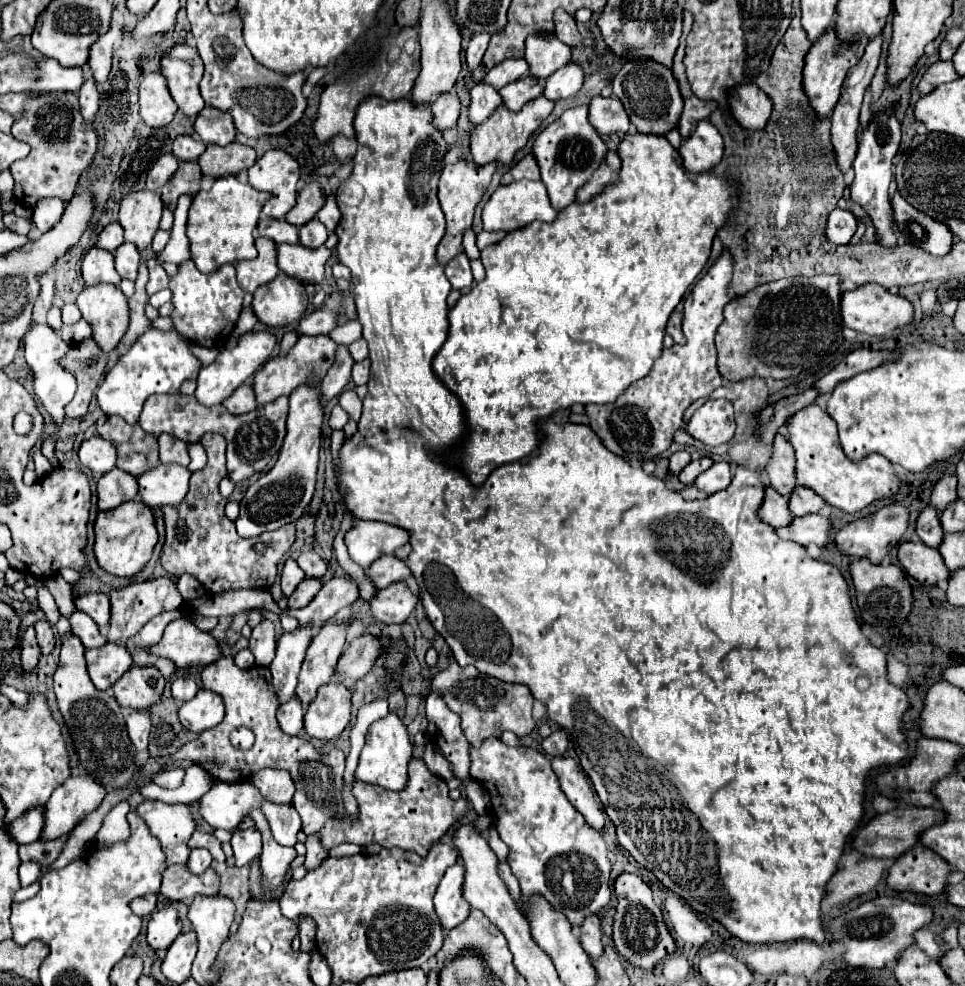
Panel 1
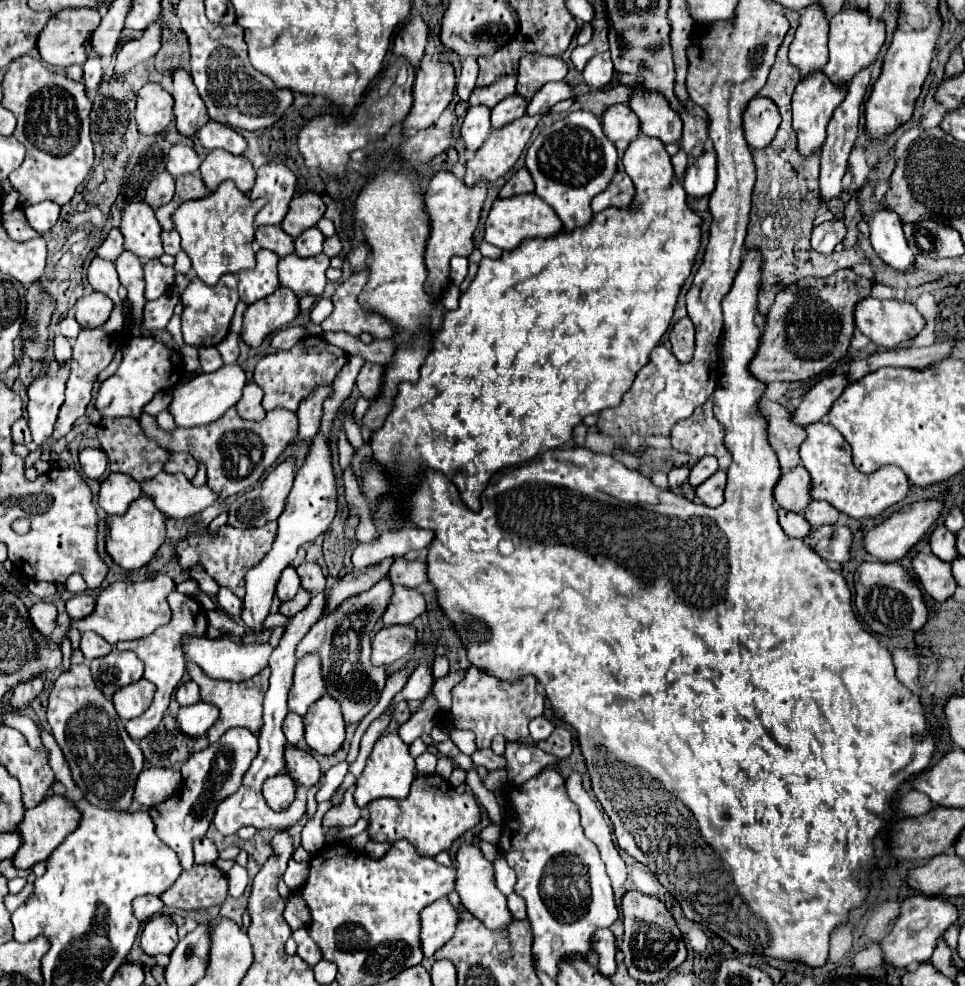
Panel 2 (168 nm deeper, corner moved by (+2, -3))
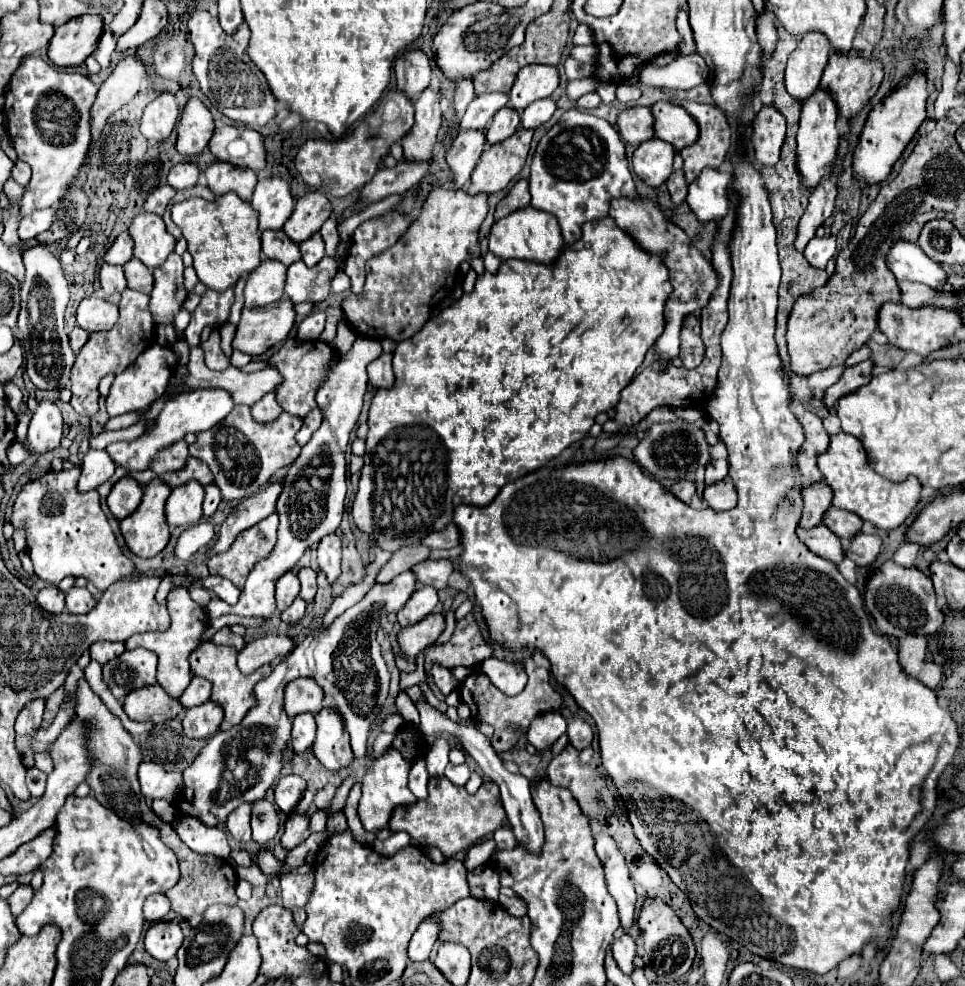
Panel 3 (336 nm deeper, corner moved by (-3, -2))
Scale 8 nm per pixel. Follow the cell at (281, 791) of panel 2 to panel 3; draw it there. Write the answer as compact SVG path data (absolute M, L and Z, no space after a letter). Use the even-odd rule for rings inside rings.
M297 775L281 777L279 783L275 785L275 805L289 815L297 807L303 791L305 791L305 781L301 777Z

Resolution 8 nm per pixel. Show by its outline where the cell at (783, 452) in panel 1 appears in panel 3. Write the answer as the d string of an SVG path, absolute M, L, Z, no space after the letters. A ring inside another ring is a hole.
M825 481L811 483L801 489L801 497L803 497L803 511L799 525L805 529L821 525L821 515L831 505L831 497L833 497L831 487Z

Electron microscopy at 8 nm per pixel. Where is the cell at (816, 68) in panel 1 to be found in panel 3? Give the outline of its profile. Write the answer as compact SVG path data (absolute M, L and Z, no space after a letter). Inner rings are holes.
M817 89L811 97L803 101L797 131L797 169L801 173L803 179L801 183L805 183L805 187L817 187L817 183L825 175L829 175L829 165L837 157L839 149L839 131L835 127L835 121L837 121L837 103L827 91Z

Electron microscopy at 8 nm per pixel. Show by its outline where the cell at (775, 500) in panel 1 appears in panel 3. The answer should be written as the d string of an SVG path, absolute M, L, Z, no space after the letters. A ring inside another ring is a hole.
M817 525L817 527L811 527L811 529L797 527L797 537L811 551L815 551L817 555L825 555L833 563L839 563L843 559L841 539L837 535L833 535L825 525Z

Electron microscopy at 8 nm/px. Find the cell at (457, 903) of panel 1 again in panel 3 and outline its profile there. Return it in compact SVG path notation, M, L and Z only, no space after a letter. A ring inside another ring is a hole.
M431 913L425 921L421 921L421 925L417 927L417 931L413 933L411 943L409 943L409 959L411 961L427 961L441 929L443 929L443 925L437 919L437 913Z

